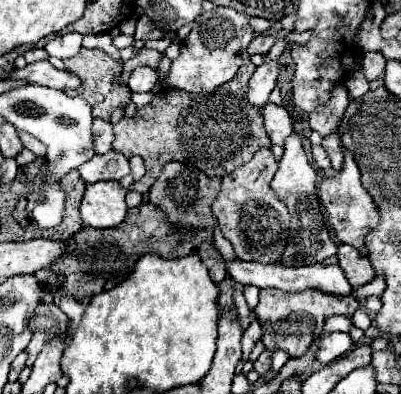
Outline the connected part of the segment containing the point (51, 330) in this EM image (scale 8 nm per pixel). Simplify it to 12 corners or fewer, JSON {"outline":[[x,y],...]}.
{"outline":[[55,303],[31,315],[33,339],[27,365],[33,367],[43,345],[67,329],[69,317]]}

